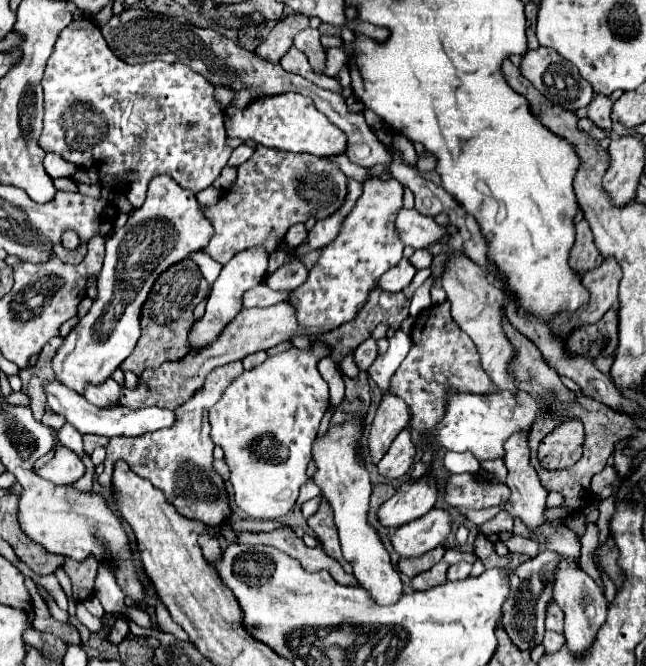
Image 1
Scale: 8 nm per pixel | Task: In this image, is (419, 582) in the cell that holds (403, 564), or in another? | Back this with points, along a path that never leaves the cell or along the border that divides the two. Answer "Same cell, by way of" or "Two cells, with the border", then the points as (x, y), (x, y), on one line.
Two cells, with the border (412, 578), (420, 575), (420, 573), (424, 573), (424, 571), (428, 571), (428, 569), (432, 569), (436, 563), (443, 560)

